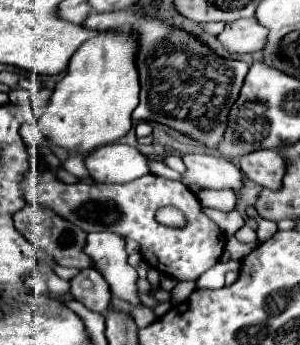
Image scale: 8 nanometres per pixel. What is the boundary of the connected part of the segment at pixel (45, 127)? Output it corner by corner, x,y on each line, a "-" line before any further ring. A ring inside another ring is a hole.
123,33
99,35
83,43
71,57
65,77
45,107
39,129
55,147
67,149
71,155
89,155
97,147
113,143
133,127
131,113
139,103
139,75
135,71
135,39

